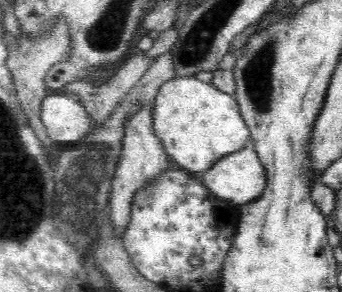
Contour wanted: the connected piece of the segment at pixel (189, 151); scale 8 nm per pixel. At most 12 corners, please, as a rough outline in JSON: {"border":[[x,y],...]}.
{"border":[[195,76],[164,82],[154,134],[201,174],[251,135],[235,96]]}

